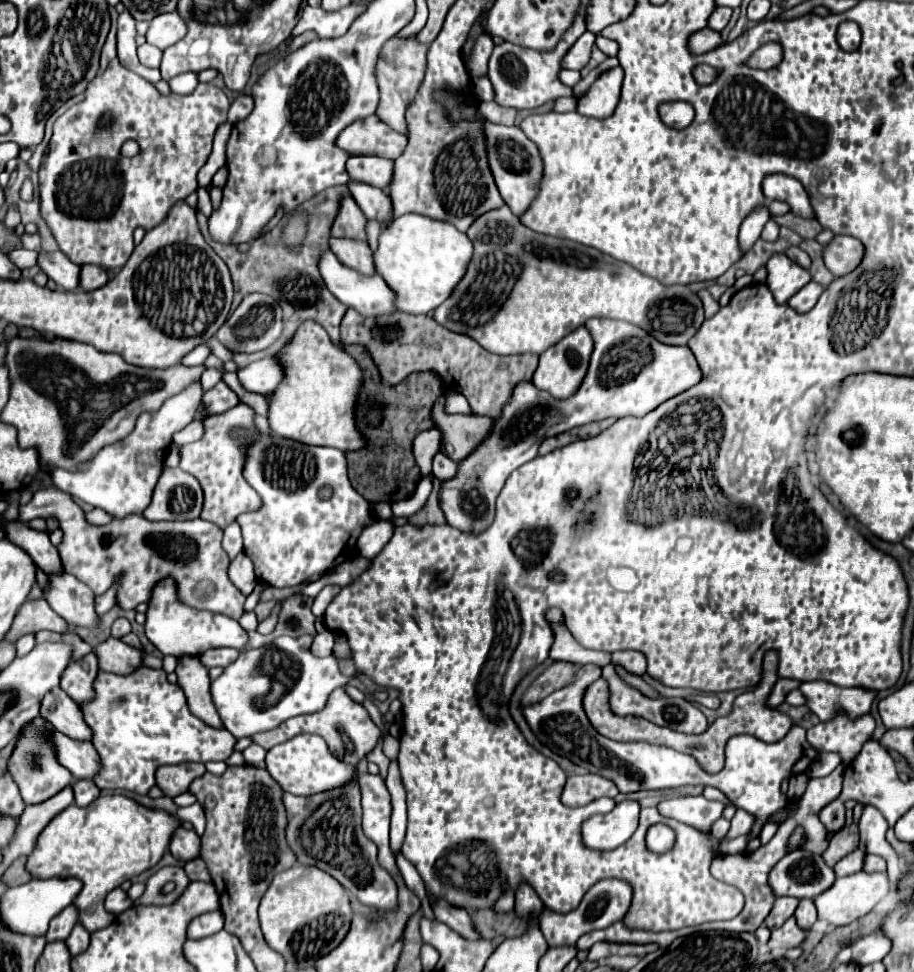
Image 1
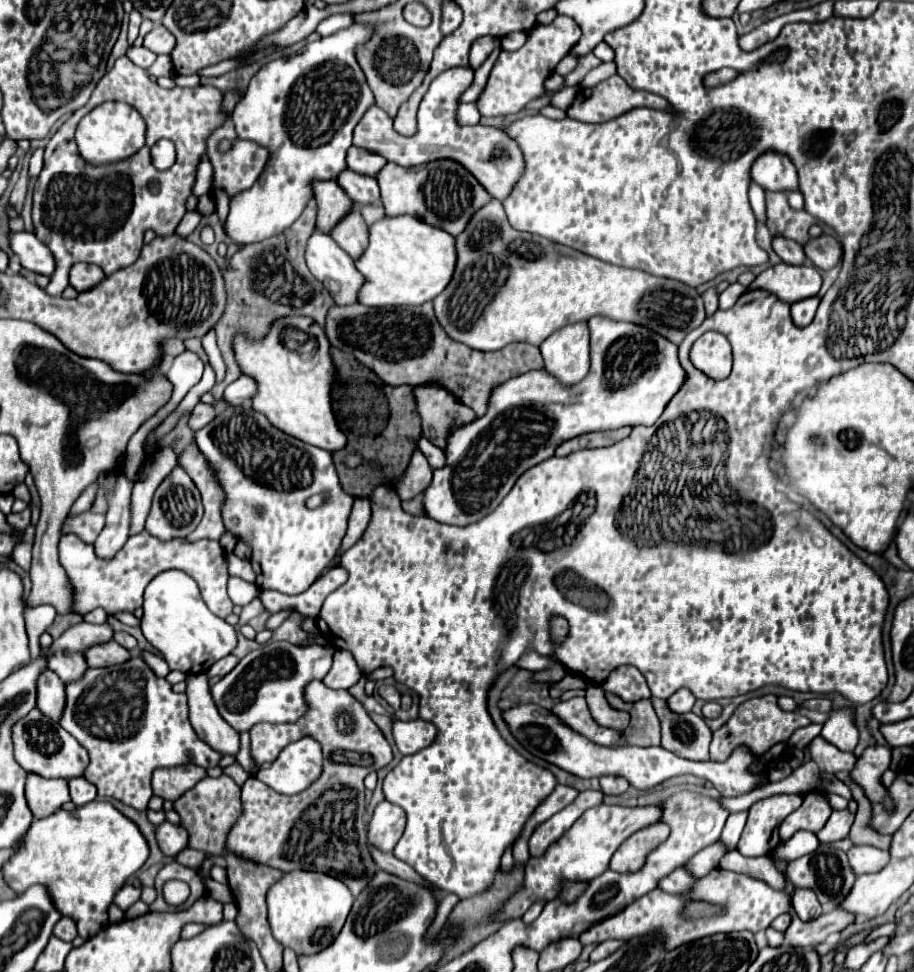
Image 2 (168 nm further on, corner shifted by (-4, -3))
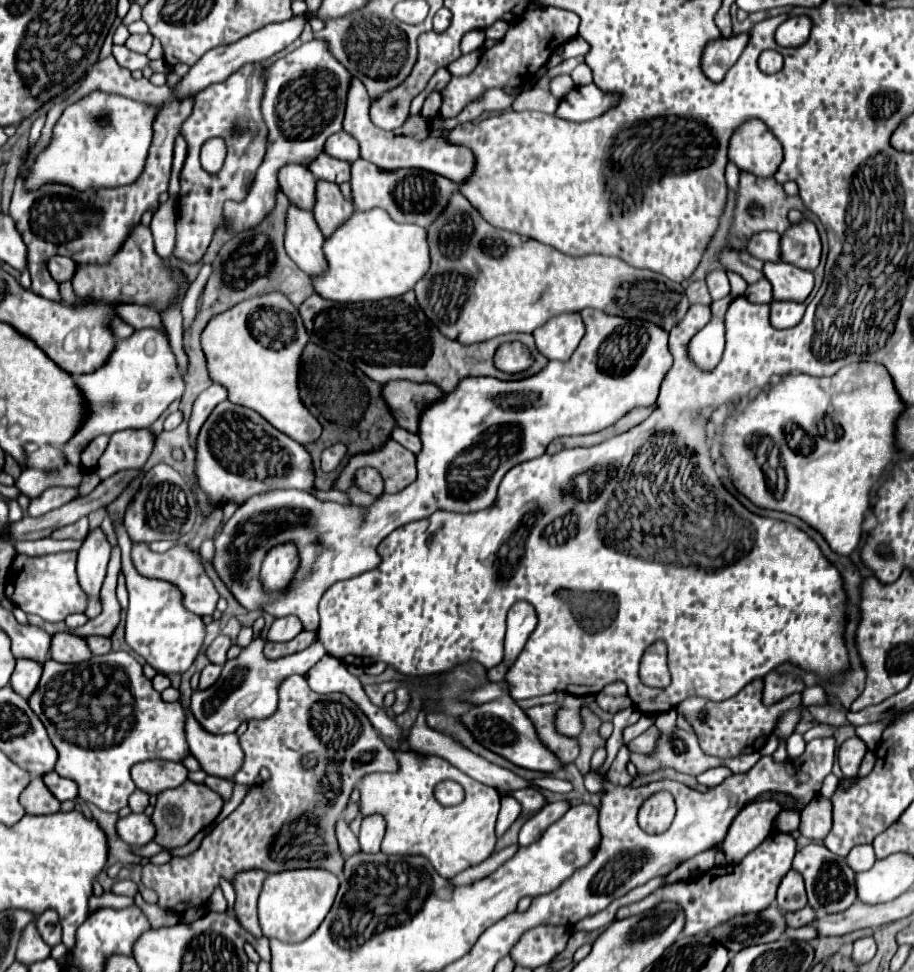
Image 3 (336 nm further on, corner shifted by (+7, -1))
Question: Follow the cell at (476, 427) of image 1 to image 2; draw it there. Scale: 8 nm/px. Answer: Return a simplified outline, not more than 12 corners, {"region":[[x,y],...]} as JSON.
{"region":[[438,384],[414,386],[422,436],[444,448],[454,424],[476,418]]}

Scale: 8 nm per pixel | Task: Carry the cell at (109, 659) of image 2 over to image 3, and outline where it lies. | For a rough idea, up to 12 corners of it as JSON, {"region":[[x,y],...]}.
{"region":[[59,632],[51,658],[77,664],[91,658],[85,638]]}

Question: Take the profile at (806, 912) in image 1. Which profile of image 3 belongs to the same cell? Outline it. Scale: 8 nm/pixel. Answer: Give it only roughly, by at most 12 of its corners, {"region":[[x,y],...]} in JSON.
{"region":[[789,870],[777,890],[777,906],[795,912],[807,906],[803,878]]}

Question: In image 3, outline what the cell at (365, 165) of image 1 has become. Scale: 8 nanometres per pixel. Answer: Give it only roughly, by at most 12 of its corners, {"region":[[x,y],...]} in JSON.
{"region":[[347,132],[333,134],[325,152],[333,158],[359,160],[359,144]]}

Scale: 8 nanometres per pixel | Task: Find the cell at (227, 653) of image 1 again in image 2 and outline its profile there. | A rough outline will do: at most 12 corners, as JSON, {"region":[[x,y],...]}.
{"region":[[236,656],[218,660],[206,674],[226,676],[238,664]]}

